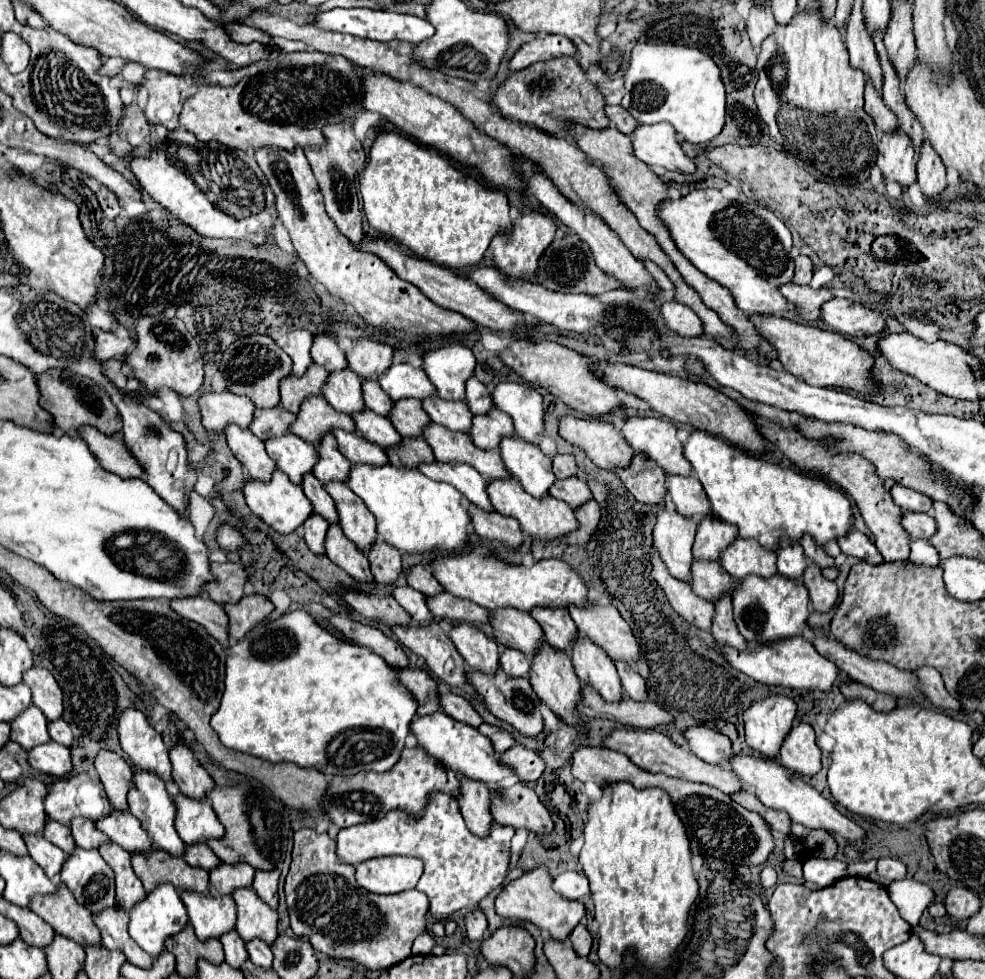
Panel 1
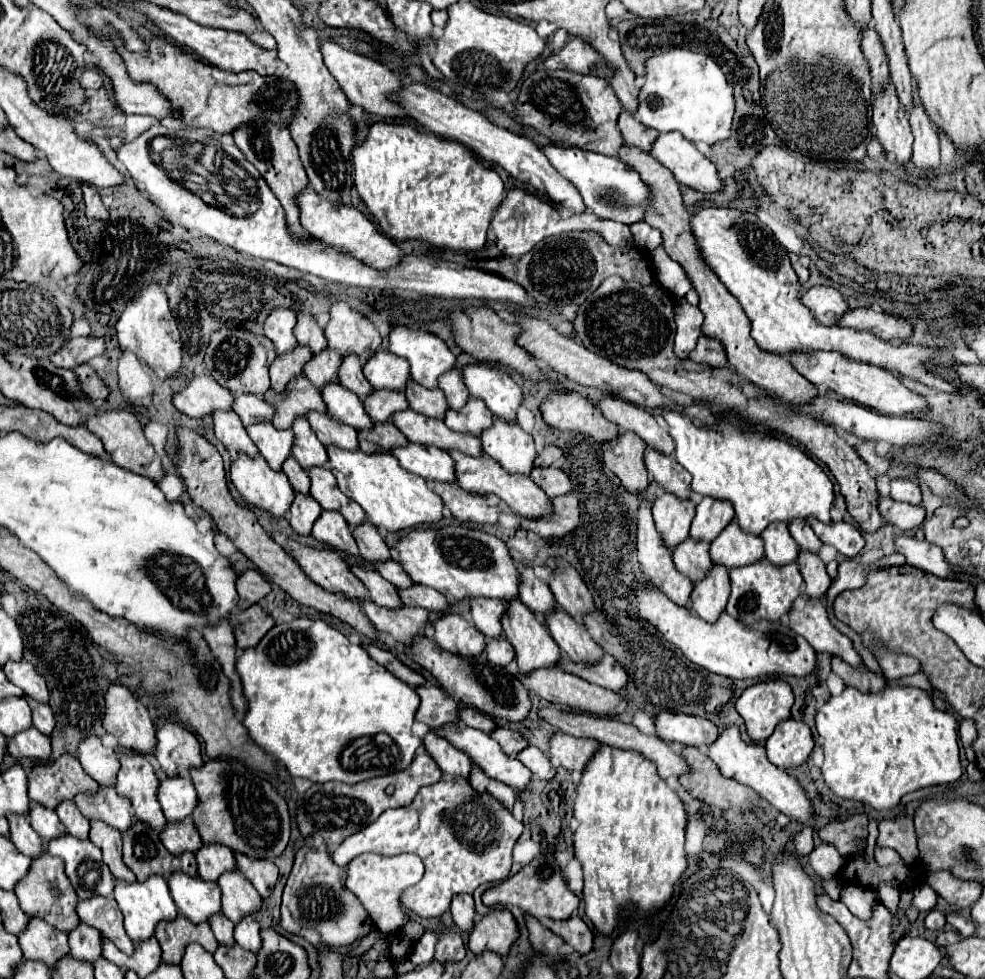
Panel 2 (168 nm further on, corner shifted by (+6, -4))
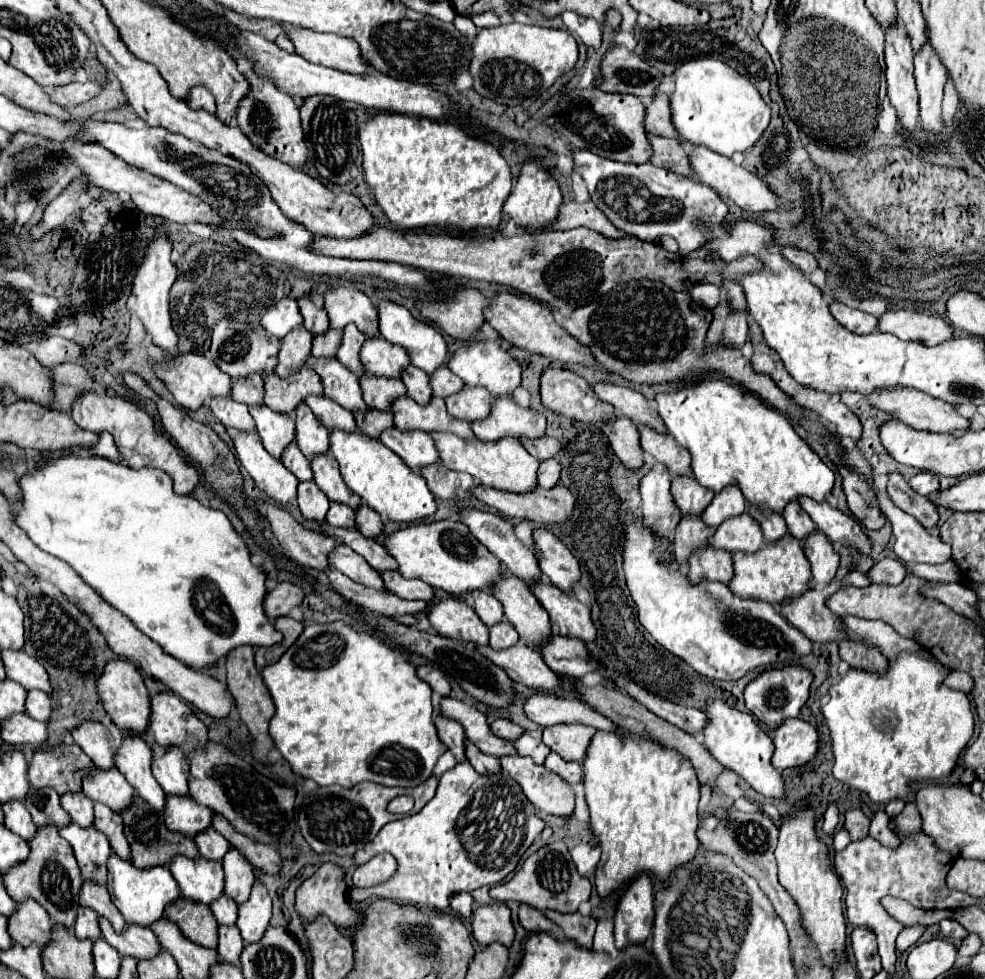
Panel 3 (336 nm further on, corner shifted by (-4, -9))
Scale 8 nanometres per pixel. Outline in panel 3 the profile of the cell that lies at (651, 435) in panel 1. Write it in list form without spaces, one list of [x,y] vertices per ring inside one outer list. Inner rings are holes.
[[[598,383],[592,387],[598,395],[598,399],[602,399],[604,403],[610,403],[618,415],[634,421],[636,425],[644,425],[650,427],[662,435],[666,435],[666,425],[664,421],[658,417],[656,409],[652,407],[650,401],[646,401],[646,397],[634,389],[628,387],[618,387],[618,385],[608,385],[608,383]]]

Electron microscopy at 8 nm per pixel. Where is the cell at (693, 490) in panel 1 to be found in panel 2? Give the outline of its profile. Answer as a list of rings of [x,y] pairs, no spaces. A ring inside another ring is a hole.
[[[646,448],[644,464],[652,478],[664,486],[664,490],[676,494],[678,498],[690,498],[690,474],[674,460],[674,456]]]

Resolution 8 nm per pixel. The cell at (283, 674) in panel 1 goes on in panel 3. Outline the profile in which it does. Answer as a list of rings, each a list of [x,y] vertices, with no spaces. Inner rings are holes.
[[[340,621],[334,625],[308,625],[302,631],[302,635],[294,641],[294,645],[290,645],[286,649],[286,653],[276,663],[266,665],[260,673],[262,673],[262,679],[264,679],[270,695],[272,695],[274,707],[276,707],[276,713],[270,721],[270,737],[274,739],[274,745],[278,747],[282,757],[290,763],[290,767],[296,775],[312,779],[322,787],[328,787],[328,785],[352,787],[362,781],[372,781],[372,783],[386,785],[386,787],[416,787],[432,775],[436,759],[446,751],[438,739],[438,733],[436,733],[436,727],[432,721],[434,707],[432,707],[432,699],[430,699],[430,695],[432,695],[430,687],[416,677],[416,667],[408,663],[408,655],[404,651],[398,651],[396,647],[388,645],[388,641],[384,641],[382,637],[378,637],[372,631],[352,629]]]

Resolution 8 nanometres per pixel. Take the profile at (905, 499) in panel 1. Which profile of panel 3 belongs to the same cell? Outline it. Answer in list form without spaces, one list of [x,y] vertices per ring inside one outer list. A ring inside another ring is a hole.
[[[918,473],[910,479],[910,487],[924,497],[932,497],[940,487],[938,487],[938,477],[932,473]]]

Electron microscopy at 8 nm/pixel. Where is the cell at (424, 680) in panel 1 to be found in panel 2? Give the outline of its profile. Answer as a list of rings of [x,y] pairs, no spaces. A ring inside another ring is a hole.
[[[420,686],[416,692],[422,700],[416,712],[418,722],[428,724],[430,728],[440,728],[442,724],[458,724],[458,728],[464,726],[458,718],[458,702],[452,696],[444,694],[442,688]]]

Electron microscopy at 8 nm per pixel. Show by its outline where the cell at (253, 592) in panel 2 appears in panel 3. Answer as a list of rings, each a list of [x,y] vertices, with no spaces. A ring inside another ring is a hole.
[[[280,583],[278,587],[270,589],[264,597],[264,613],[268,619],[276,619],[288,615],[288,611],[302,601],[302,589],[292,583]]]

